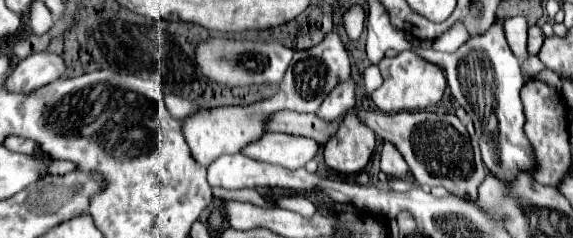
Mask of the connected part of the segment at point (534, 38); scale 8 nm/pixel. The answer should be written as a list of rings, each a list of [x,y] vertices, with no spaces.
[[[539,25],[529,27],[529,43],[527,43],[529,55],[537,55],[539,53],[539,49],[543,45],[543,39],[545,39],[545,35],[543,35],[543,31],[541,31]]]

